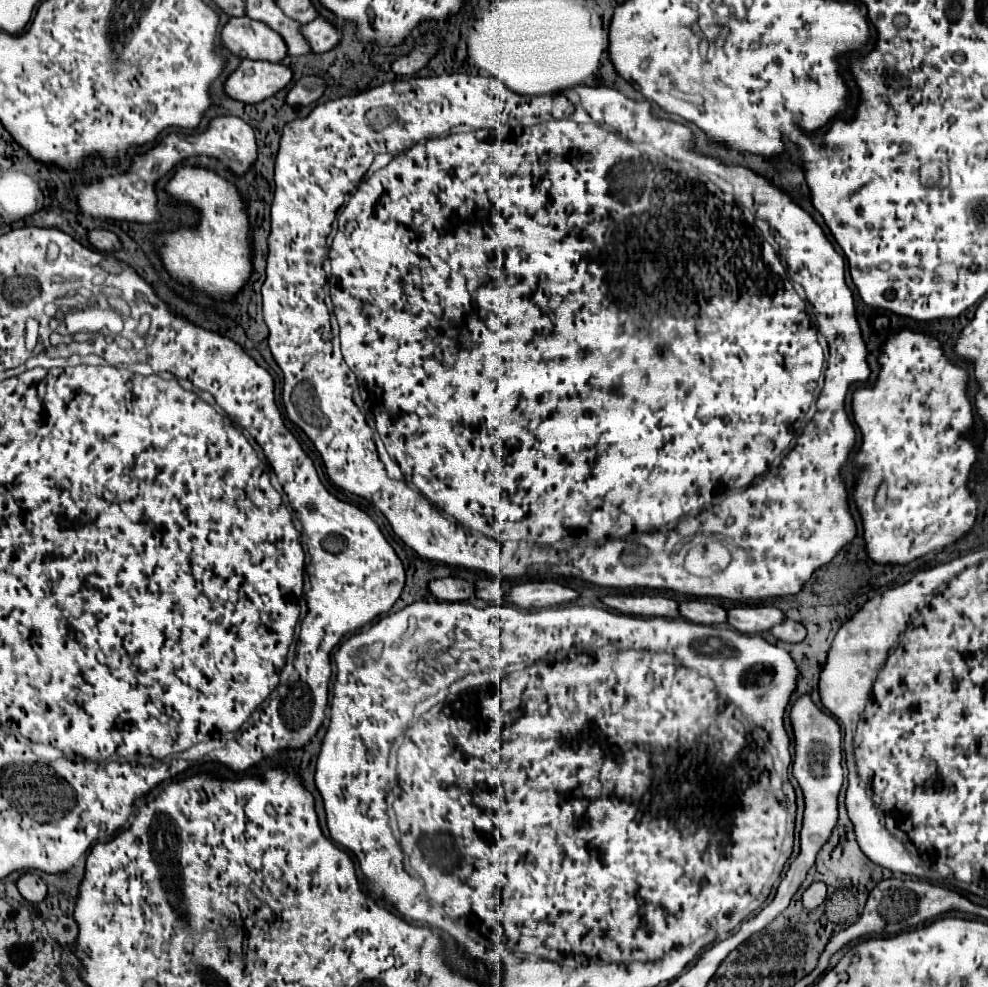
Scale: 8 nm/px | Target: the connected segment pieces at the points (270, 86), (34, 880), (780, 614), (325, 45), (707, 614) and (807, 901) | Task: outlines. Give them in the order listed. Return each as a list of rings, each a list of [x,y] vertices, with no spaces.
[[[243,60],[227,78],[225,92],[241,102],[257,104],[283,90],[293,78],[293,70],[285,64],[265,60]]]
[[[27,872],[23,874],[19,880],[17,880],[17,888],[21,892],[21,896],[31,902],[31,904],[37,904],[37,902],[43,902],[47,898],[47,884],[41,880],[39,874],[33,874],[33,872]]]
[[[743,606],[729,610],[729,624],[743,634],[761,634],[785,622],[785,612],[775,606]]]
[[[317,18],[303,26],[303,36],[311,42],[313,52],[327,52],[335,48],[341,42],[343,28],[337,24],[331,24],[325,18]]]
[[[683,600],[679,602],[679,612],[685,620],[695,624],[723,624],[727,622],[727,610],[719,604],[707,600]]]
[[[813,882],[805,892],[803,892],[803,906],[805,910],[813,910],[817,908],[819,904],[823,904],[827,896],[827,886],[825,882]]]

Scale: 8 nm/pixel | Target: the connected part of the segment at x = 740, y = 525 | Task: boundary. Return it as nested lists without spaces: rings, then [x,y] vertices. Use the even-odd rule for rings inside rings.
[[[445,73],[445,74],[442,74],[442,75],[439,75],[439,76],[429,76],[429,77],[416,77],[416,76],[414,76],[414,77],[410,77],[410,78],[405,78],[405,79],[404,79],[404,78],[403,78],[403,79],[399,79],[399,80],[398,80],[398,79],[395,79],[395,80],[394,80],[394,81],[392,81],[392,82],[387,82],[387,84],[381,84],[381,86],[377,86],[377,88],[371,88],[371,90],[367,90],[367,92],[360,92],[360,93],[358,93],[358,94],[357,94],[357,95],[348,95],[348,96],[343,96],[343,98],[337,98],[337,100],[329,100],[329,102],[325,102],[325,104],[319,104],[319,106],[315,106],[315,108],[313,108],[313,110],[311,110],[311,114],[309,114],[309,116],[305,116],[305,118],[301,118],[301,120],[299,120],[299,118],[297,118],[297,120],[293,120],[293,122],[289,122],[289,124],[285,124],[285,128],[283,128],[283,140],[281,140],[281,148],[279,148],[279,152],[277,152],[277,158],[275,158],[275,198],[273,198],[273,204],[271,204],[271,234],[269,234],[269,256],[267,256],[267,278],[265,278],[265,281],[264,281],[264,282],[263,282],[263,290],[261,290],[261,294],[263,294],[263,316],[265,316],[265,322],[267,322],[267,326],[269,326],[269,348],[271,348],[271,354],[273,354],[273,358],[275,358],[275,362],[277,362],[277,364],[279,364],[279,368],[281,368],[281,370],[283,370],[283,384],[284,384],[284,385],[283,385],[283,391],[282,391],[282,400],[283,400],[283,403],[284,403],[284,406],[285,406],[285,410],[286,410],[286,413],[287,413],[287,416],[289,416],[289,418],[291,418],[291,422],[295,422],[295,424],[297,424],[297,426],[299,426],[299,428],[301,428],[301,430],[303,430],[303,432],[305,432],[305,434],[307,434],[307,436],[311,436],[311,434],[315,434],[315,430],[311,430],[311,426],[323,426],[323,436],[325,436],[325,440],[315,440],[315,442],[313,442],[313,444],[315,444],[315,448],[317,448],[317,452],[319,452],[319,454],[321,454],[321,458],[323,458],[323,462],[325,462],[325,468],[327,468],[327,474],[329,474],[329,478],[331,478],[331,480],[333,480],[333,482],[335,482],[335,484],[337,484],[337,486],[339,486],[339,488],[343,488],[343,490],[347,490],[347,492],[353,492],[353,494],[357,494],[357,496],[363,496],[363,498],[365,498],[365,500],[369,500],[369,502],[373,502],[373,504],[375,504],[375,506],[377,506],[377,508],[379,508],[379,510],[381,510],[381,512],[383,512],[383,514],[385,514],[385,518],[387,518],[387,520],[389,520],[389,524],[391,524],[391,526],[393,526],[393,532],[395,532],[395,534],[397,534],[397,536],[399,536],[399,538],[401,538],[401,540],[403,540],[403,542],[405,542],[405,544],[407,544],[407,546],[409,546],[409,548],[413,548],[413,550],[415,550],[415,552],[417,552],[417,554],[419,554],[419,556],[421,556],[421,558],[429,558],[429,560],[437,560],[437,562],[445,562],[445,564],[449,564],[449,566],[463,566],[463,568],[468,568],[468,569],[473,569],[473,570],[483,570],[483,572],[485,572],[485,573],[486,573],[486,574],[487,574],[487,575],[489,575],[489,576],[490,576],[490,577],[492,577],[492,578],[495,578],[495,579],[497,579],[497,580],[502,580],[502,579],[508,579],[508,578],[509,578],[509,579],[510,579],[510,577],[511,577],[511,578],[515,578],[515,577],[518,577],[518,576],[519,576],[519,577],[523,577],[523,576],[525,576],[525,574],[541,574],[541,572],[557,572],[557,574],[563,574],[563,572],[569,572],[569,574],[571,574],[571,572],[573,572],[573,570],[575,570],[575,572],[577,572],[577,574],[579,574],[579,576],[581,576],[581,578],[583,578],[583,580],[587,580],[587,582],[591,582],[591,584],[597,584],[597,586],[601,586],[601,587],[605,587],[605,588],[653,588],[653,590],[662,590],[662,591],[664,591],[664,590],[665,590],[665,591],[671,591],[671,592],[674,592],[674,593],[680,593],[680,594],[683,594],[683,595],[691,595],[691,596],[692,596],[692,597],[696,597],[696,598],[702,598],[702,599],[705,599],[705,598],[707,598],[707,599],[723,599],[723,600],[741,600],[741,601],[747,601],[747,600],[756,600],[756,599],[757,599],[757,600],[762,600],[762,599],[765,599],[765,598],[769,598],[769,597],[785,597],[785,596],[788,596],[788,595],[795,595],[795,594],[797,594],[797,592],[799,592],[799,590],[801,590],[801,588],[803,588],[803,584],[805,584],[805,582],[807,582],[807,580],[809,580],[809,578],[811,578],[811,576],[813,576],[813,572],[815,572],[815,570],[817,570],[817,568],[821,568],[821,566],[825,566],[825,564],[829,564],[829,562],[831,562],[831,560],[833,560],[833,558],[835,558],[835,556],[837,556],[837,554],[839,554],[839,550],[841,550],[841,548],[845,548],[845,546],[847,546],[847,544],[851,544],[851,542],[853,542],[853,540],[855,540],[855,536],[857,536],[857,524],[855,524],[855,520],[853,520],[853,514],[851,514],[851,508],[849,508],[849,500],[847,500],[847,490],[845,490],[845,482],[843,482],[843,466],[845,466],[845,460],[847,460],[847,458],[849,458],[849,453],[851,453],[851,452],[852,452],[852,451],[851,451],[851,450],[852,450],[852,449],[853,449],[853,448],[854,448],[854,446],[855,446],[855,430],[854,430],[854,427],[853,427],[853,424],[852,424],[852,422],[851,422],[851,420],[850,420],[850,419],[849,419],[849,418],[847,418],[847,412],[845,412],[845,394],[847,394],[847,392],[849,392],[849,388],[851,388],[851,386],[853,386],[853,384],[855,384],[855,382],[867,382],[867,380],[869,380],[869,366],[867,366],[867,348],[865,348],[865,342],[863,342],[863,336],[861,336],[861,328],[859,328],[859,322],[857,322],[857,318],[855,318],[855,302],[853,302],[853,294],[851,294],[851,290],[849,290],[849,288],[847,288],[847,284],[845,284],[845,276],[843,276],[843,272],[845,272],[845,262],[843,262],[843,258],[841,258],[841,256],[839,256],[839,254],[837,254],[837,252],[835,252],[835,248],[833,248],[833,244],[831,244],[831,242],[829,242],[829,240],[827,240],[827,236],[825,236],[825,234],[823,234],[823,230],[821,230],[821,226],[819,226],[819,224],[817,224],[817,222],[815,222],[815,220],[813,220],[813,218],[811,218],[811,216],[809,216],[809,214],[807,214],[807,212],[805,212],[805,210],[803,210],[803,208],[801,208],[801,206],[797,206],[797,204],[795,204],[795,202],[793,202],[793,200],[791,200],[791,198],[789,198],[789,196],[787,196],[787,194],[785,194],[785,192],[783,192],[783,190],[779,190],[779,188],[777,188],[777,186],[775,186],[775,184],[773,184],[773,182],[771,182],[771,180],[767,180],[767,178],[763,178],[763,176],[759,176],[759,174],[755,174],[755,172],[753,172],[753,170],[749,170],[749,168],[745,168],[745,166],[735,166],[735,164],[727,164],[727,162],[723,162],[723,160],[719,160],[719,158],[713,158],[713,156],[705,156],[705,154],[701,154],[701,152],[697,152],[697,150],[695,150],[695,148],[693,148],[693,144],[695,144],[695,134],[693,134],[693,132],[691,132],[691,130],[689,130],[689,128],[687,128],[687,126],[685,126],[685,124],[679,124],[679,122],[673,122],[673,120],[667,120],[667,118],[657,118],[657,116],[655,116],[655,114],[653,114],[653,110],[651,110],[651,104],[649,104],[649,102],[647,102],[647,100],[631,100],[631,98],[627,98],[627,96],[623,96],[623,94],[621,94],[621,92],[615,92],[615,90],[613,90],[613,88],[607,88],[607,86],[586,86],[586,85],[581,85],[581,86],[577,86],[577,88],[571,88],[571,90],[567,90],[567,92],[561,92],[561,94],[553,94],[553,96],[552,96],[552,95],[543,95],[543,96],[521,96],[521,95],[518,95],[518,94],[515,94],[515,93],[514,93],[514,92],[511,92],[511,90],[509,90],[509,88],[507,88],[507,86],[503,86],[503,82],[499,82],[499,80],[493,80],[493,78],[491,78],[491,76],[479,76],[479,75],[471,75],[471,74],[467,74],[467,73],[452,73],[452,74],[447,74],[447,73]],[[577,108],[583,108],[583,110],[585,110],[585,112],[587,112],[587,114],[589,114],[589,118],[591,118],[591,122],[575,122],[575,120],[571,120],[571,116],[573,116],[573,114],[575,114],[575,110],[577,110]],[[381,152],[388,152],[388,153],[389,153],[389,154],[392,154],[392,156],[393,156],[393,159],[392,159],[392,160],[391,160],[391,161],[390,161],[390,162],[389,162],[389,164],[387,164],[387,166],[385,166],[385,168],[381,168],[381,170],[379,170],[379,174],[373,174],[373,176],[369,176],[369,178],[367,178],[367,180],[363,180],[363,176],[365,176],[365,174],[367,174],[367,170],[369,170],[369,166],[371,166],[371,162],[373,162],[373,156],[375,156],[375,154],[381,154]],[[353,190],[355,190],[355,194],[353,194],[353,196],[351,196],[351,200],[349,200],[349,202],[347,202],[347,204],[345,204],[345,206],[344,206],[344,208],[343,208],[343,210],[342,210],[342,212],[341,212],[341,214],[339,214],[339,216],[338,216],[338,217],[337,217],[337,220],[335,220],[335,219],[336,219],[336,216],[337,216],[337,213],[338,213],[338,211],[339,211],[339,209],[340,209],[340,208],[341,208],[341,206],[343,206],[343,202],[345,202],[345,198],[347,198],[347,194],[351,194],[351,192],[353,192]],[[747,199],[753,199],[753,200],[752,200],[752,201],[754,201],[754,202],[755,202],[755,206],[757,206],[757,216],[765,216],[765,220],[767,220],[767,222],[769,222],[769,228],[771,228],[771,232],[773,232],[773,236],[775,236],[775,242],[777,242],[777,244],[779,244],[779,248],[781,248],[781,256],[783,256],[783,260],[785,260],[785,262],[787,262],[787,268],[789,268],[789,276],[791,276],[791,278],[793,278],[793,280],[795,280],[795,282],[799,282],[799,284],[801,284],[801,286],[803,286],[803,288],[805,288],[805,292],[807,292],[807,300],[809,300],[809,302],[811,302],[811,306],[813,306],[813,312],[815,312],[815,316],[817,316],[817,320],[819,320],[819,332],[821,332],[821,334],[823,334],[823,336],[825,336],[825,338],[827,338],[827,344],[829,344],[829,360],[827,360],[827,368],[825,368],[825,384],[823,384],[823,390],[821,390],[821,398],[817,398],[817,412],[815,412],[815,416],[813,416],[813,418],[811,418],[811,422],[809,422],[809,424],[803,424],[803,420],[805,420],[805,410],[809,410],[809,406],[811,406],[811,402],[813,402],[813,392],[815,392],[815,382],[817,382],[817,378],[819,378],[819,374],[821,374],[821,370],[823,370],[823,350],[821,350],[821,346],[819,346],[819,342],[817,342],[817,326],[815,326],[815,322],[813,322],[813,324],[811,324],[811,314],[809,314],[809,312],[811,312],[811,310],[809,310],[809,304],[807,304],[807,302],[805,302],[805,300],[801,300],[801,298],[799,298],[799,296],[797,296],[797,292],[795,292],[795,288],[793,288],[793,284],[791,284],[791,282],[789,282],[789,278],[787,278],[787,272],[785,272],[785,266],[783,266],[783,264],[781,264],[781,256],[779,256],[779,254],[777,254],[777,252],[775,252],[775,250],[773,250],[773,248],[771,248],[771,244],[769,244],[769,242],[765,242],[765,238],[763,238],[763,234],[761,234],[761,230],[759,230],[759,228],[757,228],[757,226],[755,226],[755,216],[753,216],[753,214],[751,214],[751,218],[745,218],[745,206],[743,206],[743,202],[741,202],[741,201],[746,201],[746,200],[747,200]],[[327,245],[328,245],[328,247],[330,247],[330,246],[331,246],[331,263],[330,263],[330,259],[326,259],[326,260],[325,260],[325,252],[327,252]],[[323,269],[324,269],[324,271],[325,271],[325,272],[326,272],[326,274],[327,274],[327,280],[328,280],[328,279],[329,279],[329,278],[330,278],[330,276],[331,276],[331,280],[329,280],[329,286],[331,286],[331,288],[329,288],[329,296],[331,296],[331,300],[333,300],[333,306],[335,306],[335,316],[337,316],[337,322],[339,322],[339,328],[341,328],[341,350],[339,350],[339,328],[333,328],[333,324],[331,324],[331,316],[329,316],[329,310],[327,310],[327,306],[325,306],[325,302],[323,302],[323,284],[325,284],[325,274],[323,274]],[[347,366],[349,366],[349,368],[351,368],[351,370],[353,370],[353,374],[355,374],[355,376],[357,376],[357,380],[356,380],[356,379],[355,379],[355,380],[351,380],[351,379],[352,379],[352,377],[353,377],[353,374],[352,374],[352,373],[351,373],[351,372],[350,372],[350,371],[349,371],[349,368],[347,368]],[[359,390],[361,390],[361,396],[363,396],[363,402],[365,402],[365,408],[367,408],[367,410],[369,410],[369,414],[371,414],[371,416],[372,416],[372,419],[370,419],[370,418],[369,418],[369,416],[368,416],[368,415],[369,415],[369,414],[364,414],[364,413],[363,413],[363,412],[362,412],[362,410],[361,410],[361,409],[360,409],[360,408],[359,408],[359,407],[358,407],[358,406],[357,406],[357,404],[355,404],[355,402],[354,402],[354,401],[353,401],[353,397],[358,397],[358,398],[361,398],[361,397],[360,397],[360,394],[359,394]],[[373,432],[374,432],[374,434],[375,434],[375,433],[378,433],[378,435],[379,435],[379,438],[380,438],[380,439],[381,439],[381,440],[383,440],[383,444],[384,444],[384,446],[385,446],[385,448],[387,448],[387,452],[388,452],[388,454],[389,454],[389,456],[390,456],[390,457],[391,457],[391,458],[393,458],[393,460],[395,460],[395,462],[397,462],[397,466],[399,466],[399,468],[401,468],[401,472],[403,472],[403,476],[405,476],[405,478],[407,478],[407,482],[411,482],[411,484],[415,484],[415,488],[417,488],[417,490],[413,490],[413,488],[409,488],[409,486],[407,486],[407,484],[405,484],[405,482],[399,482],[399,480],[393,480],[393,482],[387,482],[387,480],[389,480],[389,476],[387,476],[387,474],[385,474],[385,468],[383,468],[383,464],[381,464],[381,460],[379,460],[379,456],[377,456],[377,448],[375,448],[375,442],[373,442]],[[791,442],[793,442],[793,448],[791,448],[791,450],[789,450],[789,452],[787,452],[787,454],[785,454],[785,456],[783,456],[783,458],[781,458],[781,462],[779,462],[779,466],[777,466],[777,468],[773,468],[773,462],[775,462],[775,460],[777,460],[777,458],[779,458],[779,456],[781,456],[781,454],[783,454],[783,450],[787,450],[787,446],[791,446]],[[719,532],[721,532],[721,534],[725,534],[725,538],[723,538],[723,542],[725,542],[725,546],[727,546],[727,548],[729,548],[729,552],[731,552],[731,564],[729,564],[729,566],[727,566],[727,568],[725,568],[725,570],[723,570],[723,572],[719,572],[719,574],[713,574],[713,576],[709,576],[709,578],[699,578],[699,576],[693,576],[693,574],[689,574],[689,572],[685,572],[685,568],[683,568],[683,558],[685,558],[685,554],[687,554],[687,550],[689,550],[689,548],[693,548],[693,546],[695,546],[695,544],[697,544],[697,542],[707,542],[707,540],[713,540],[713,538],[719,538]]]

